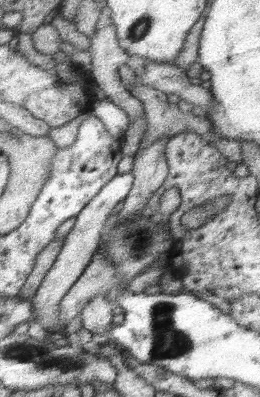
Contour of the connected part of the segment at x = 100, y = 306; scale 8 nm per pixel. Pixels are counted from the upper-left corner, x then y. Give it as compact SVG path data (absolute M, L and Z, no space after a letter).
M106 293L96 295L82 313L82 327L94 333L94 337L104 337L108 327L112 327L114 309L116 309L116 303L108 301Z

